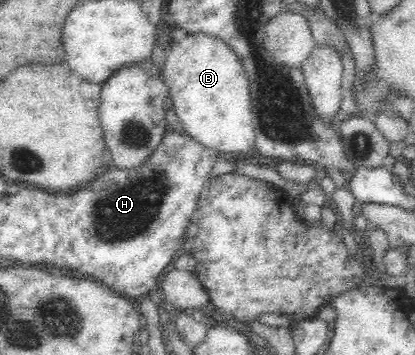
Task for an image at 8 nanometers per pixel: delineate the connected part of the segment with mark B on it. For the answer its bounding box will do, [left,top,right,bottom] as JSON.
[162,29,255,159]

